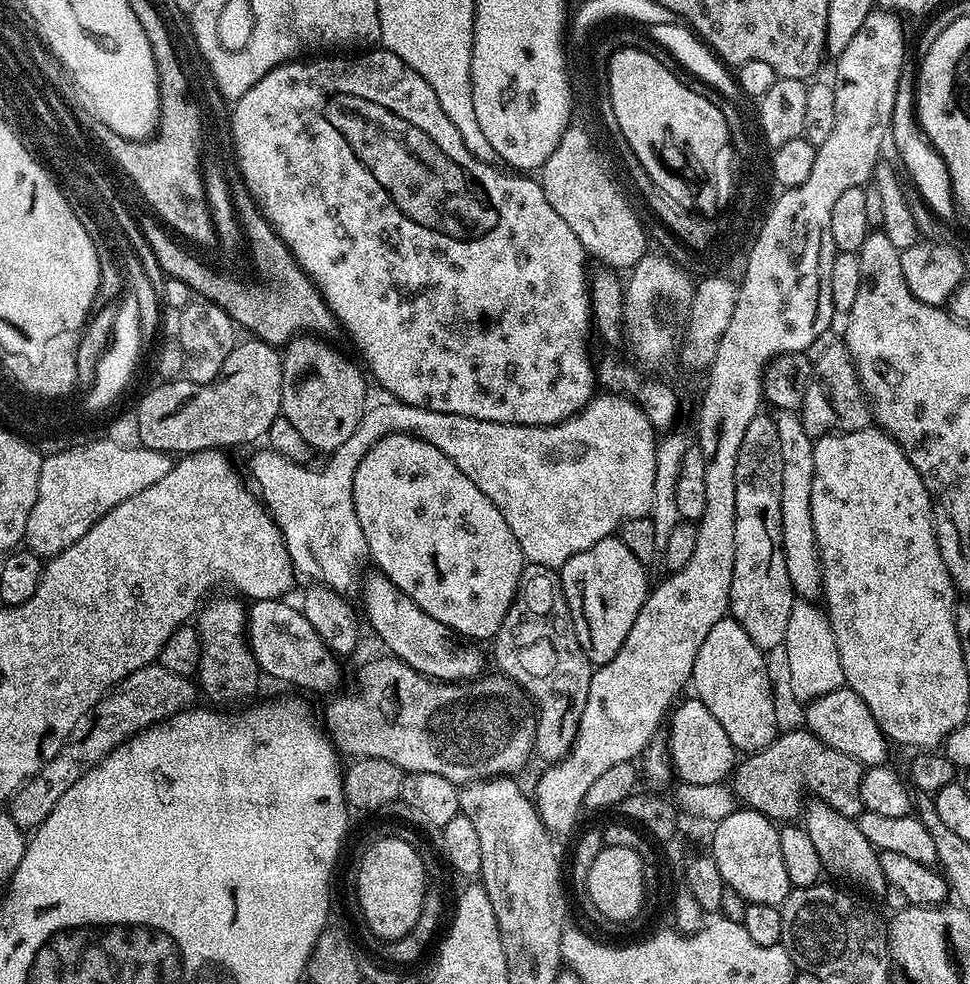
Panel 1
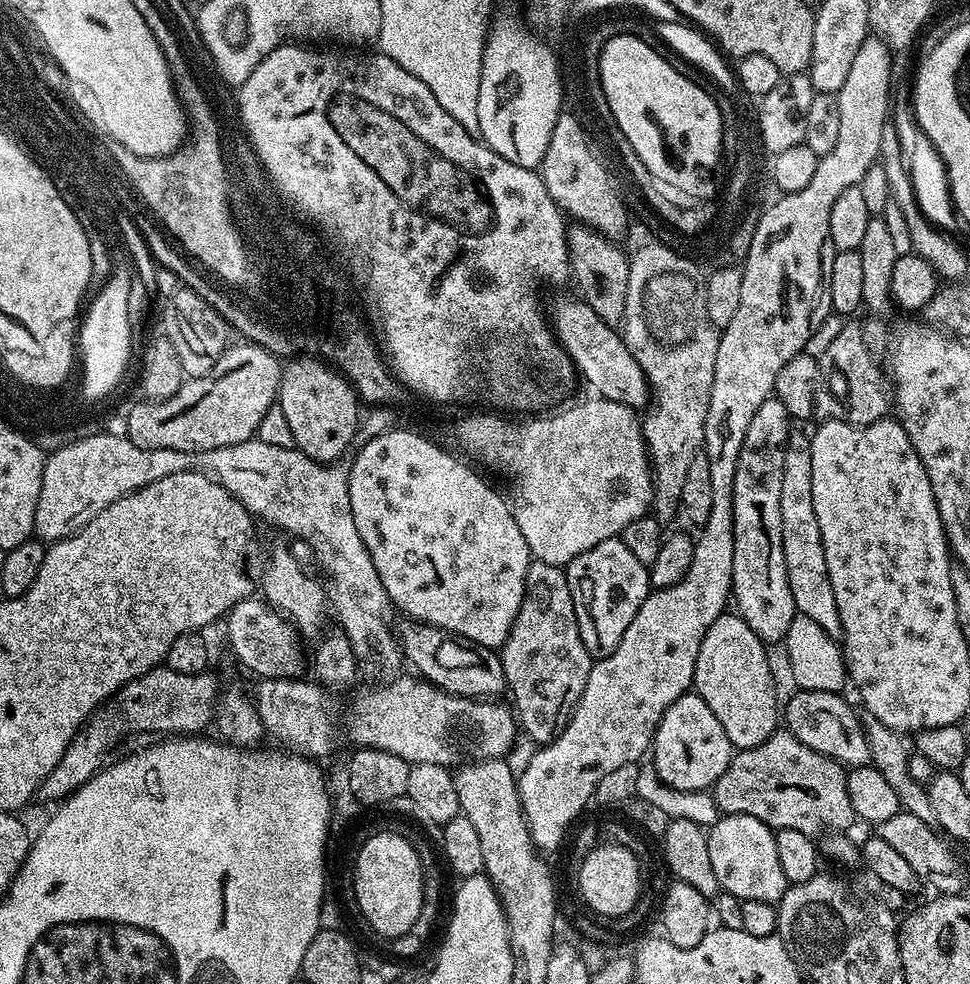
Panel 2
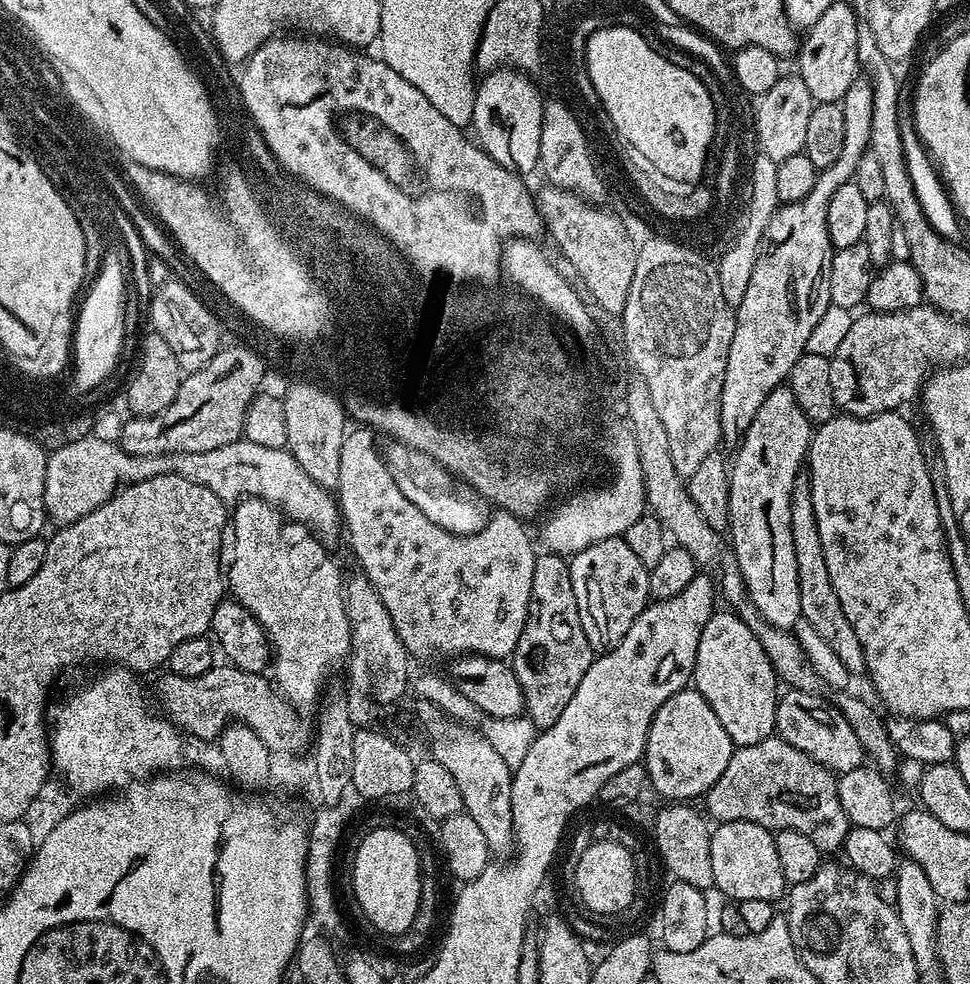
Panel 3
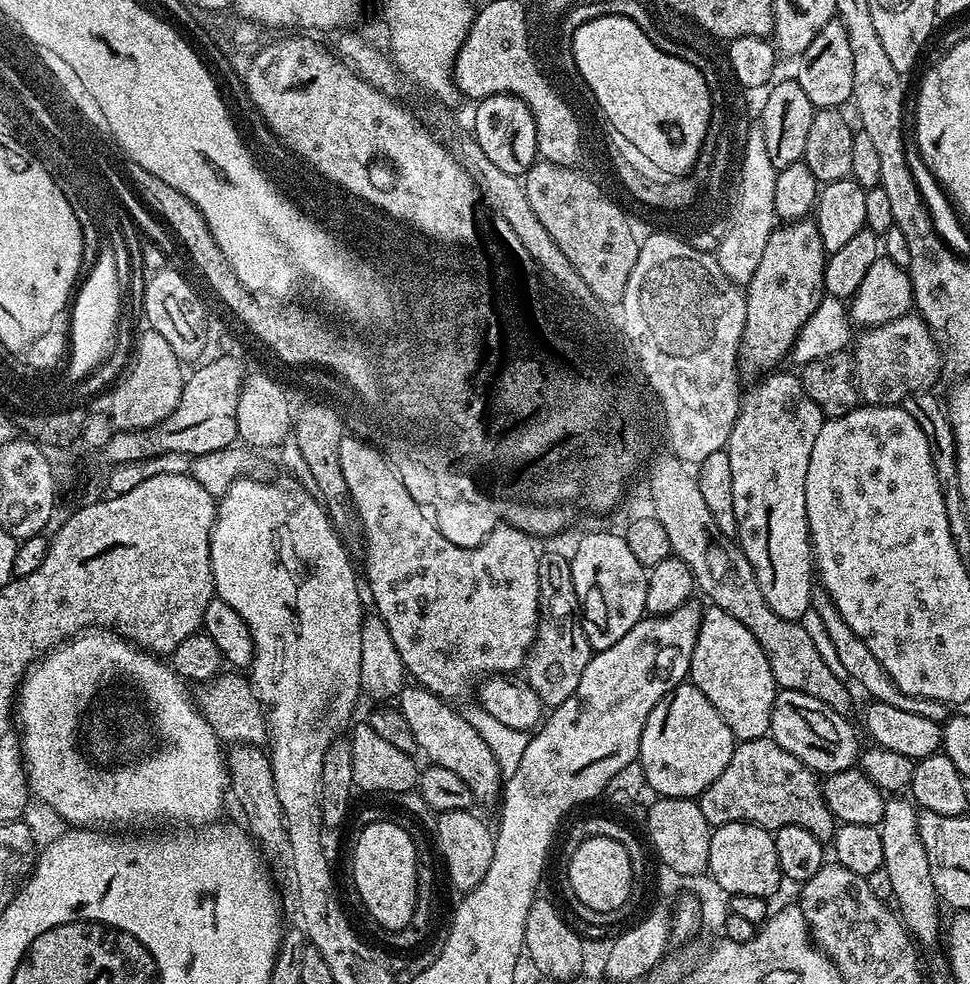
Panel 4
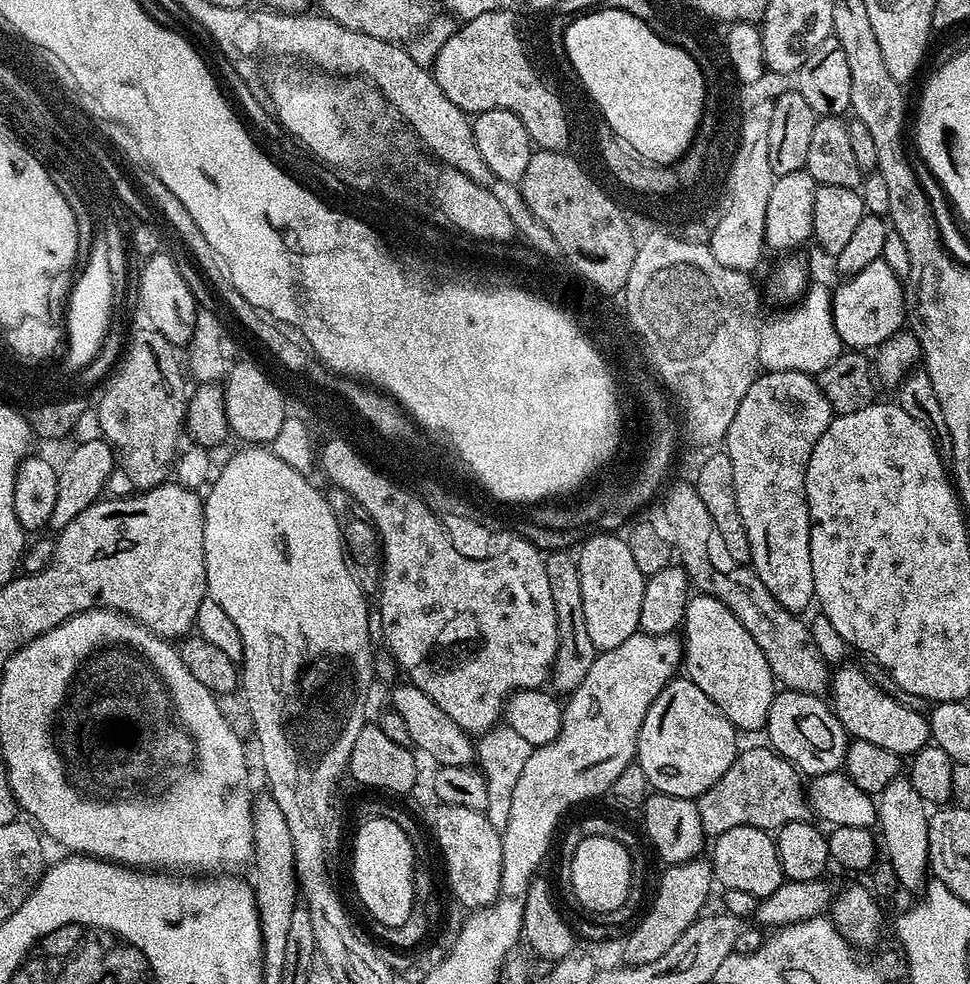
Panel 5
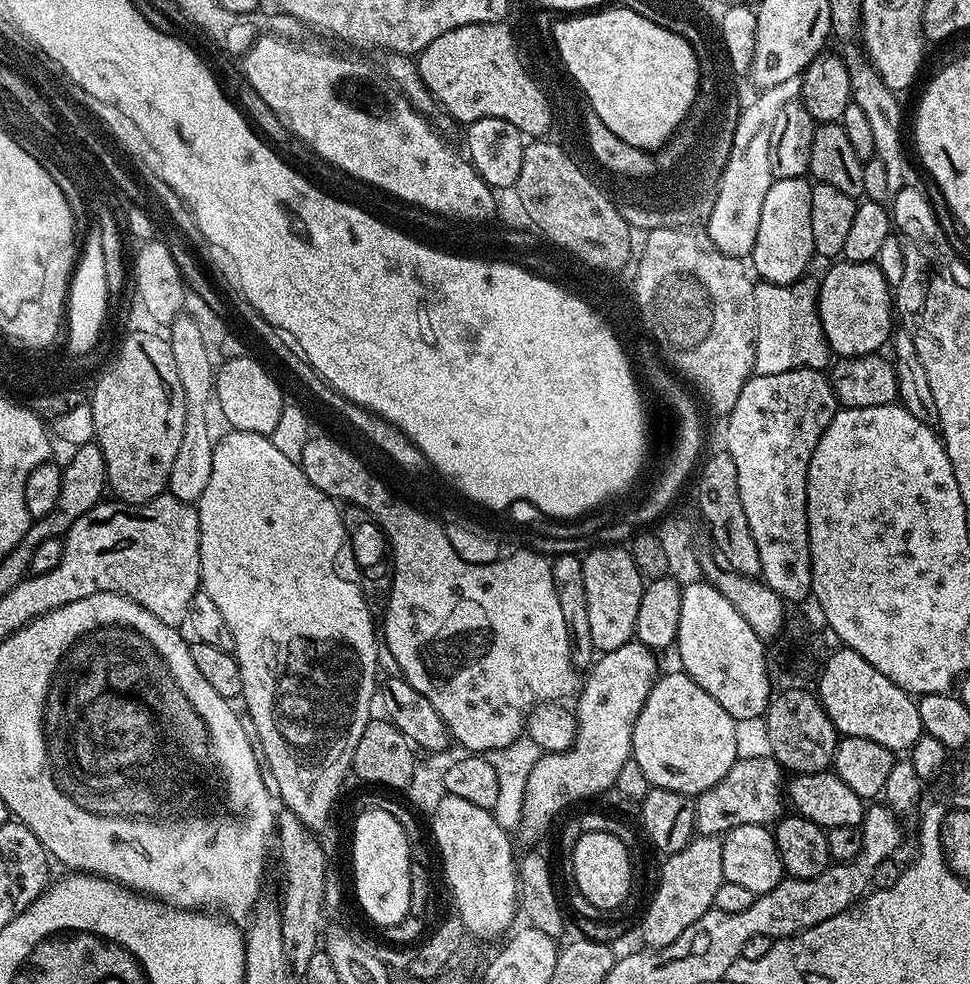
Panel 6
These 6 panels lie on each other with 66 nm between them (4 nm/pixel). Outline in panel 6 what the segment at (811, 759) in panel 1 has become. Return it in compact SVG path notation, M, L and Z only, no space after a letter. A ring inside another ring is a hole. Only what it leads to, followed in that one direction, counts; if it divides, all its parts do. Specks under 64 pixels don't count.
M771 755L748 756L737 759L734 766L710 790L701 792L694 800L694 828L702 836L723 837L731 828L743 824L775 825L786 812L782 799L782 769Z

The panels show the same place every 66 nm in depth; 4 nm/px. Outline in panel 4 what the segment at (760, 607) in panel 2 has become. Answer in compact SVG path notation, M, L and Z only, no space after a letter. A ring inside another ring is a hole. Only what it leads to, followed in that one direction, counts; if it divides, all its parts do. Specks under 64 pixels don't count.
M780 371L765 375L768 377L749 396L747 393L743 397L726 451L730 458L730 475L734 478L735 539L743 548L758 578L758 586L762 586L762 598L766 598L766 606L770 606L778 618L800 622L812 607L814 587L814 562L808 535L804 479L810 466L810 450L814 450L814 441L826 417L820 407L804 393L799 375L792 373L791 376L788 372Z

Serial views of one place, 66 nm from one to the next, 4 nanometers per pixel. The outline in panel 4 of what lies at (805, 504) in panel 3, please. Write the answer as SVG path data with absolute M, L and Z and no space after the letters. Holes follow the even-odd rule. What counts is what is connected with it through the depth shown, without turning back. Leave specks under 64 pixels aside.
M813 587L811 611L816 612L818 618L822 620L822 626L826 628L826 634L830 634L830 642L834 642L834 652L838 654L838 662L842 662L842 667L846 670L847 679L853 685L856 683L869 696L867 698L869 701L894 706L897 710L906 710L906 714L918 714L922 718L930 718L930 722L941 726L952 717L953 705L943 704L930 698L918 698L898 690L898 684L890 678L890 674L886 674L886 670L880 665L878 658L874 658L874 654L870 654L866 642L862 642L862 638L858 638L858 634L854 634L854 630L850 630L850 626L846 626L842 614L838 614L834 602L828 597L823 587Z

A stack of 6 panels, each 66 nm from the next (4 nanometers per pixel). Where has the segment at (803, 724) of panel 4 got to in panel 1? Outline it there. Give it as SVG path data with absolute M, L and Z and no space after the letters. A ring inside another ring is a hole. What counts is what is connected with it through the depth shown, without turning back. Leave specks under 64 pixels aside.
M845 686L825 696L817 696L807 708L808 713L804 716L807 731L813 732L823 744L842 750L842 754L850 754L850 758L865 766L880 766L887 761L884 759L888 756L890 741L870 712L870 706L866 706L852 688Z

